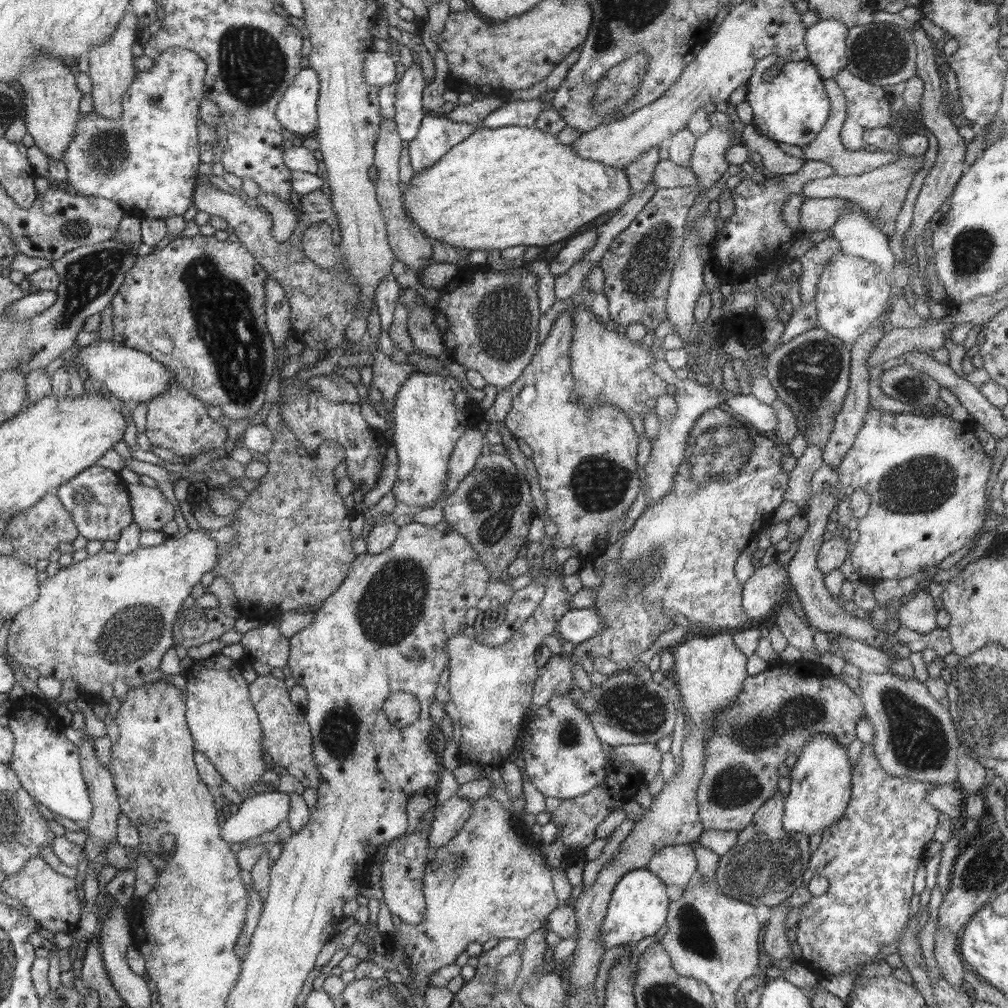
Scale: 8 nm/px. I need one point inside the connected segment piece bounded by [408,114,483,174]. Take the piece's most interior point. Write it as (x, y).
(436, 136)

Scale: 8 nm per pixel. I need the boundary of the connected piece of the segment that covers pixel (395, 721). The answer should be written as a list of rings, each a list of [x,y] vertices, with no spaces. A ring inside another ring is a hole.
[[[392,692],[383,704],[383,712],[386,713],[392,725],[398,728],[414,724],[422,714],[422,705],[416,696],[406,692]]]

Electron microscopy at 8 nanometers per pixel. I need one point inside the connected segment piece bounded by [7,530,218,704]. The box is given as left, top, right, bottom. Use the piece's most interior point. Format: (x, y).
(109, 617)

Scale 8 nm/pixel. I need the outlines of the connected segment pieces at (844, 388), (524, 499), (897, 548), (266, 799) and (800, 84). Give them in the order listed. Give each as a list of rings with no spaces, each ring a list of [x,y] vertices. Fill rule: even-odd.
[[[816,326],[771,352],[765,360],[765,375],[777,392],[777,398],[791,407],[797,432],[804,435],[807,446],[814,445],[823,451],[849,389],[851,352],[840,338],[826,334],[826,338],[820,340],[814,338],[814,332],[822,330]]]
[[[492,452],[481,454],[475,467],[461,481],[454,483],[443,507],[443,517],[456,532],[467,537],[468,541],[472,540],[472,546],[476,553],[480,552],[479,560],[484,560],[483,564],[487,566],[491,579],[501,578],[502,581],[506,569],[514,563],[518,550],[526,544],[528,524],[532,522],[532,508],[534,504],[524,474],[514,466],[510,458],[506,458],[506,454]]]
[[[870,406],[870,410],[866,413],[865,423],[862,425],[860,432],[857,432],[852,448],[847,450],[845,457],[841,460],[837,473],[842,486],[861,488],[870,497],[870,506],[866,516],[858,520],[859,523],[854,534],[854,548],[850,557],[852,570],[860,575],[862,583],[876,583],[886,579],[900,580],[916,575],[920,568],[929,570],[934,565],[942,563],[947,556],[964,548],[972,538],[976,537],[980,528],[984,525],[987,489],[990,488],[991,484],[991,456],[984,450],[983,444],[976,436],[975,422],[966,421],[961,423],[946,415],[884,412]]]
[[[262,789],[244,799],[237,814],[225,820],[223,839],[230,843],[242,843],[269,833],[288,819],[289,802],[288,793],[269,789]]]
[[[769,55],[755,64],[755,70],[747,81],[745,101],[752,107],[754,117],[751,126],[774,143],[784,143],[800,148],[811,144],[822,131],[830,116],[831,103],[826,93],[826,83],[817,69],[807,60],[790,60],[780,66],[780,73],[766,82],[763,74],[777,64],[778,56]]]

